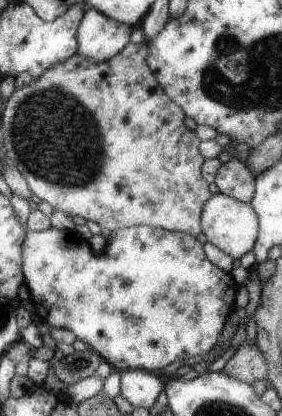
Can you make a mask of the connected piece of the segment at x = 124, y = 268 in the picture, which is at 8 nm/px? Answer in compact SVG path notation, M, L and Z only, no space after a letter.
M132 225L131 227L115 229L107 239L107 245L101 253L95 253L88 240L84 239L75 230L57 230L52 226L45 231L30 231L28 239L24 243L24 274L25 285L30 290L30 301L35 307L35 313L43 323L50 327L63 328L69 330L77 339L80 339L87 345L88 349L92 349L101 356L115 371L120 373L130 369L140 369L151 373L157 370L163 370L165 366L169 366L175 360L185 360L189 356L201 357L207 352L212 352L217 347L217 340L223 333L223 326L227 324L229 312L233 310L233 298L236 297L237 284L235 280L219 270L215 264L211 264L205 254L203 254L203 244L193 238L193 236L185 235L172 231L165 231L161 228L154 228L148 225Z

